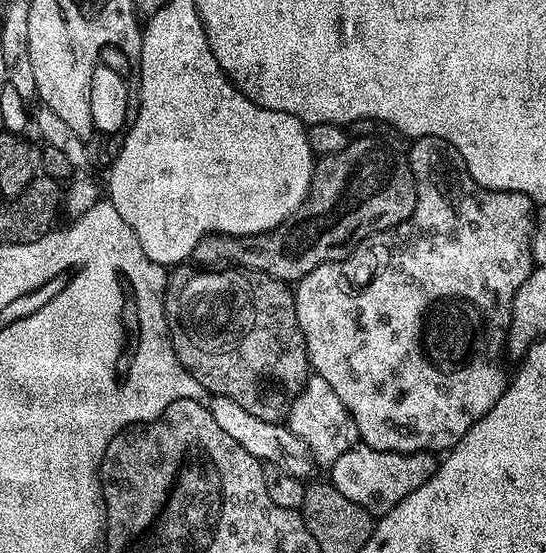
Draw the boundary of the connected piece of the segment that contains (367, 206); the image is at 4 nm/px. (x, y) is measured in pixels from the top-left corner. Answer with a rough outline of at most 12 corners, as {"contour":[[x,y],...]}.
{"contour":[[351,138],[259,235],[193,258],[297,281],[415,209],[409,162]]}

